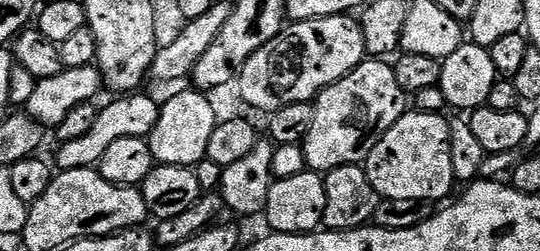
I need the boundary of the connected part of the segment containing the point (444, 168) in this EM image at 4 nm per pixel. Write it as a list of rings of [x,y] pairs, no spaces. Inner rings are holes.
[[[410,110],[402,119],[395,121],[387,133],[383,133],[363,166],[380,198],[428,203],[437,199],[448,200],[455,188],[451,169],[449,119],[441,113],[432,115],[426,111]]]

